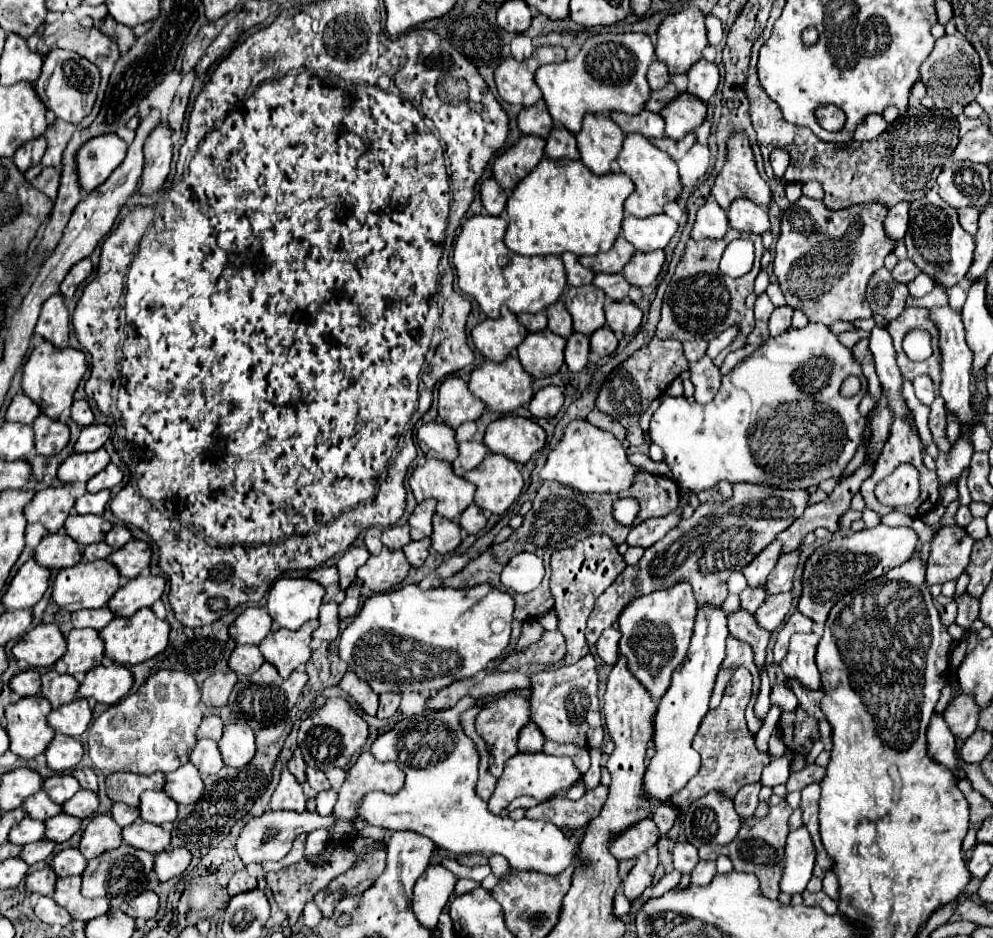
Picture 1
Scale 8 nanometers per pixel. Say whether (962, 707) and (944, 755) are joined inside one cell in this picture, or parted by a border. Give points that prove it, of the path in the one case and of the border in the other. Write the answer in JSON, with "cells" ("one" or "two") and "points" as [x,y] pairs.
{"cells":"two","points":[[944,711],[945,720],[947,721],[947,724],[949,725],[951,732],[955,735],[957,751]]}

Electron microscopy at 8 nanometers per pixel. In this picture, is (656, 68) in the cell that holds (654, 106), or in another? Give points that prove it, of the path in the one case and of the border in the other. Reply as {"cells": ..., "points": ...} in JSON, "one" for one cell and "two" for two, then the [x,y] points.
{"cells":"two","points":[[652,89],[660,90],[661,88],[665,87],[665,84],[670,83]]}

